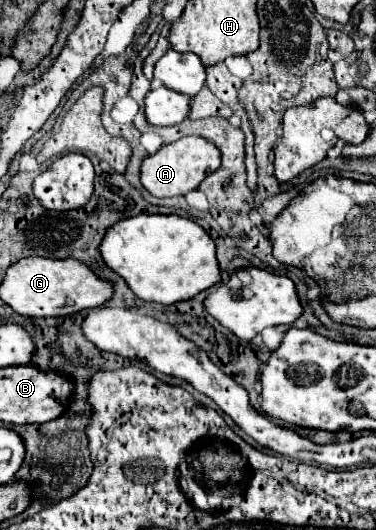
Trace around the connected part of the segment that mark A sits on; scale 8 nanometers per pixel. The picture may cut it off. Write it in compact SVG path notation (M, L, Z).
M183 137L163 145L155 155L147 155L141 165L141 183L155 197L177 197L197 189L201 181L221 167L221 151L203 137Z

